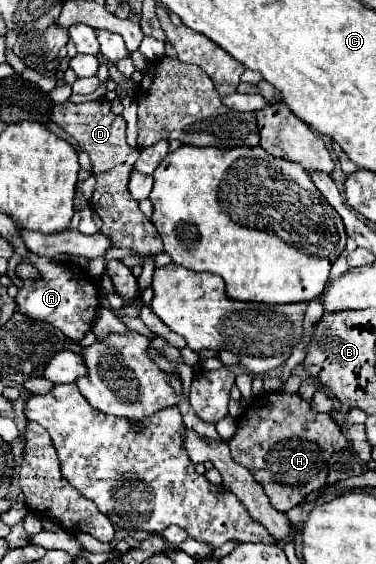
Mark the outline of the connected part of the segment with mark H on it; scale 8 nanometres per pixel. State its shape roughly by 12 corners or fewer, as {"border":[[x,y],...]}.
{"border":[[299,393],[255,399],[229,447],[287,513],[347,439]]}

